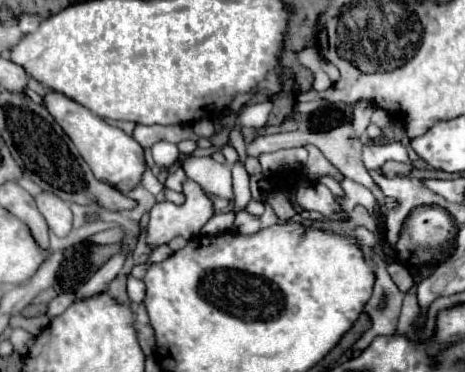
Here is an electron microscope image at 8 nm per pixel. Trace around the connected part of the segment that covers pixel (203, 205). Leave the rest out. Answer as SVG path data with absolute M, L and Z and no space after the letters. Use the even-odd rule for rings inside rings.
M186 178L184 184L182 184L182 192L186 196L186 202L182 206L176 206L172 202L156 202L152 206L152 210L150 210L150 222L148 222L148 238L146 238L146 242L150 246L168 244L176 236L194 238L194 236L200 234L202 226L214 216L214 202L210 200L210 196L194 180Z

